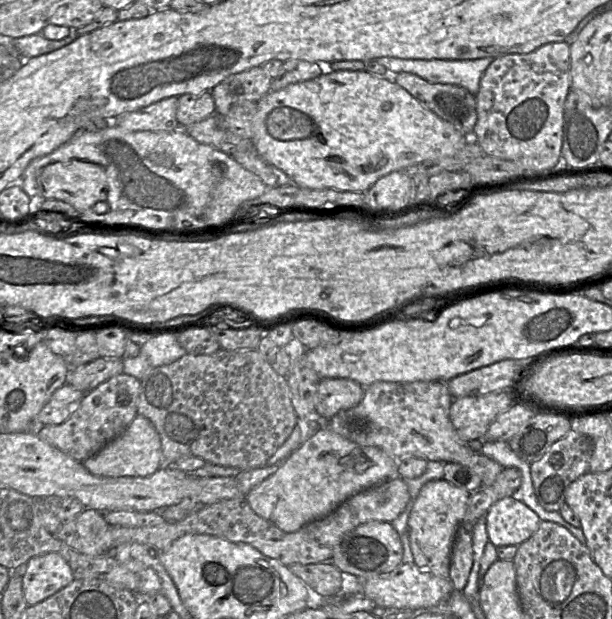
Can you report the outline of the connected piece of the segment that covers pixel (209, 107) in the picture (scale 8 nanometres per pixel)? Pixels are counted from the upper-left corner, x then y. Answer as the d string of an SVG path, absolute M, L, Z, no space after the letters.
M211 92L199 95L184 94L178 97L177 121L180 129L200 122L215 113L215 102Z

